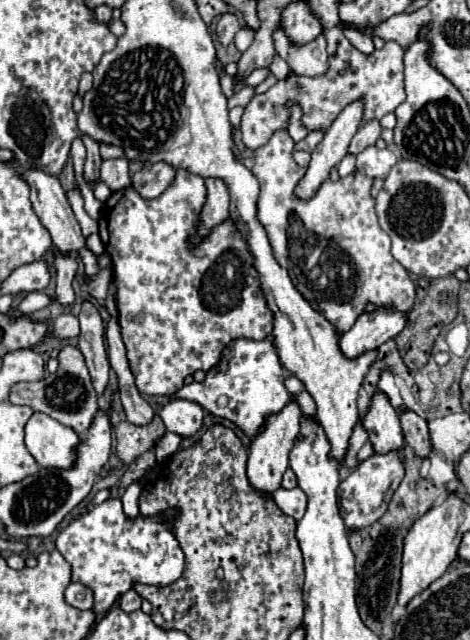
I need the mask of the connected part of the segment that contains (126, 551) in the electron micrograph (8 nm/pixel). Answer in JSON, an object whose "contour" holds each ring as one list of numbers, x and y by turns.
{"contour":[[110,497,60,531,56,539,56,549,70,563,72,581,78,581,92,589,92,611,106,613,120,595,132,589,134,583,166,587,182,575,184,553,174,537,172,527,168,525,170,519,176,519,176,515,178,511,170,509,162,515,138,515,132,519,124,513,122,501]]}

